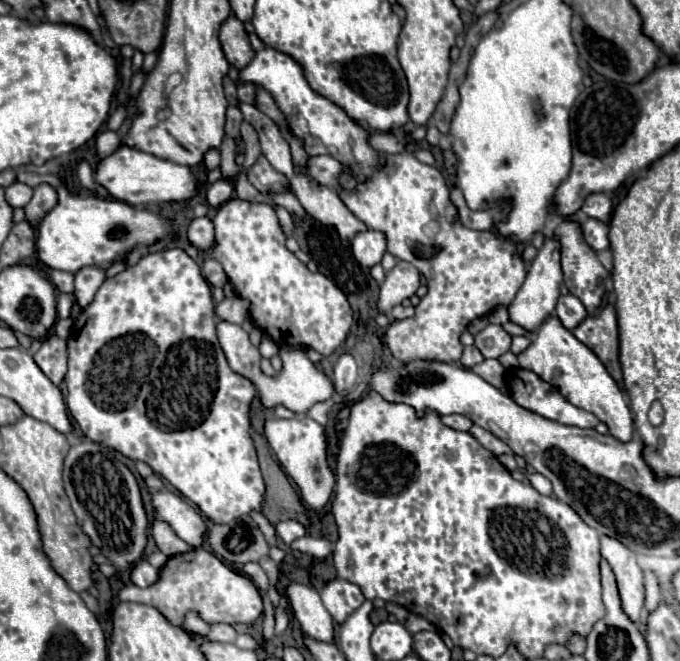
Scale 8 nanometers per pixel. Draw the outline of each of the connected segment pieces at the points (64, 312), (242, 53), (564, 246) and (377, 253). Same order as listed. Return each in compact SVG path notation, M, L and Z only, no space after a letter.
M58 293L58 317L60 319L68 319L72 305L74 305L76 297L74 295L66 295L66 293Z
M230 15L230 19L226 19L226 23L222 23L218 39L220 39L226 59L230 63L234 63L236 69L244 69L256 55L256 51L252 49L250 41L248 41L244 25L234 15Z
M568 219L562 221L554 231L554 239L558 239L558 243L560 243L560 251L562 251L560 263L562 263L566 287L570 289L572 295L576 295L582 301L582 305L586 307L588 313L594 313L602 305L604 279L606 279L608 271L600 263L596 251L582 239L582 229L580 229L580 225L576 221L568 221Z
M364 231L352 239L352 255L362 267L372 267L380 263L386 251L386 237L380 231Z

